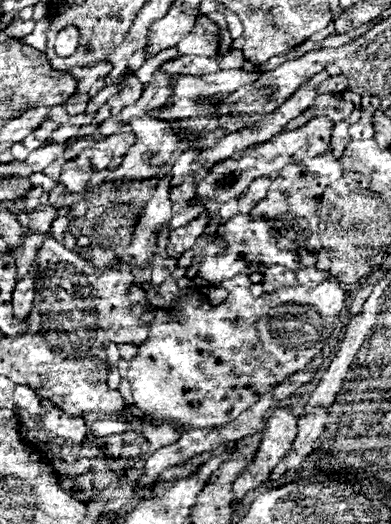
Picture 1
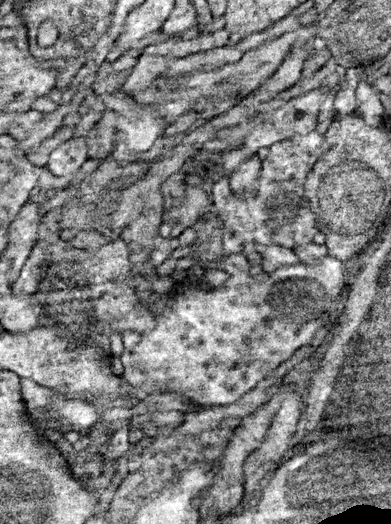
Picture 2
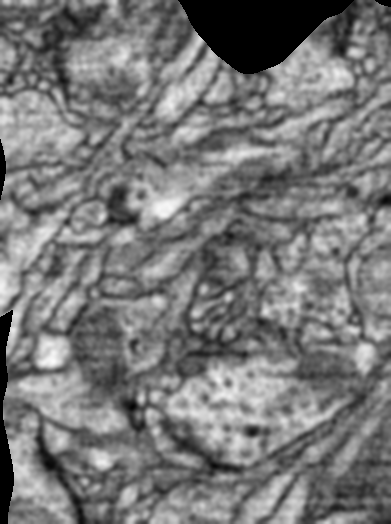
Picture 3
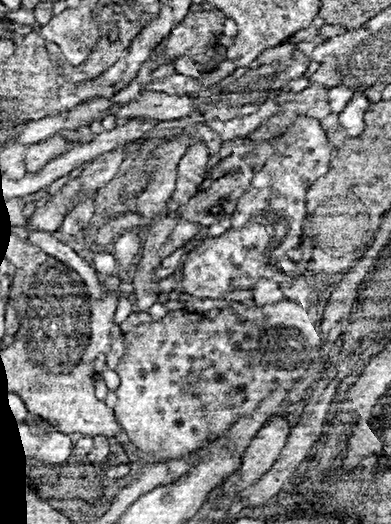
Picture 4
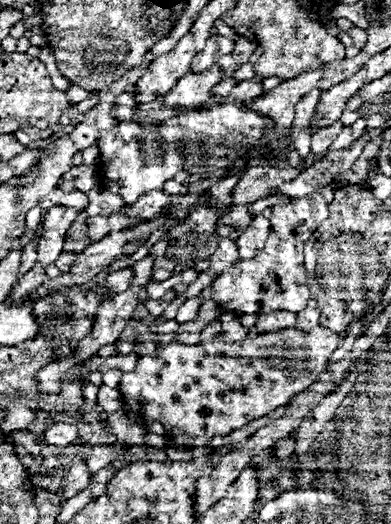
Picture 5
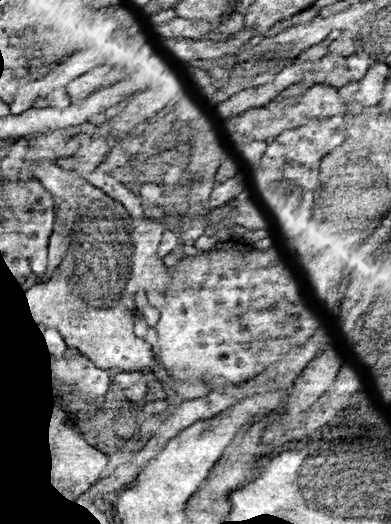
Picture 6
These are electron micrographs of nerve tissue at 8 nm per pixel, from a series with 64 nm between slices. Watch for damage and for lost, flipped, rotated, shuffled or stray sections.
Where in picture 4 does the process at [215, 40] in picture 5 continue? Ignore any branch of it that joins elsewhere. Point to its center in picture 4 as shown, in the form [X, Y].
[198, 37]

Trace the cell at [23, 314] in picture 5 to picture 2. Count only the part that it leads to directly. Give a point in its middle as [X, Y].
[18, 317]

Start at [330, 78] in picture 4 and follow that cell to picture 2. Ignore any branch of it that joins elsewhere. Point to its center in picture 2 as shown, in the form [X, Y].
[317, 60]

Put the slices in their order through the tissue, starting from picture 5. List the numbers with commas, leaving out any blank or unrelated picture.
5, 3, 2, 1, 6, 4

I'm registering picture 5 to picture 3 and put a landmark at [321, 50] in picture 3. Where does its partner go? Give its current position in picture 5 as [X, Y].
[312, 21]

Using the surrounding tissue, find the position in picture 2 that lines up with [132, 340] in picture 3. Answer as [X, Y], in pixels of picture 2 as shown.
[101, 291]

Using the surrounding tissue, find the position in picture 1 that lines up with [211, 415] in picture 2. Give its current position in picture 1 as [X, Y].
[205, 434]

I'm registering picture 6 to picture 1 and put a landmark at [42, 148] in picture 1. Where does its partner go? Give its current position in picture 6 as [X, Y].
[86, 94]

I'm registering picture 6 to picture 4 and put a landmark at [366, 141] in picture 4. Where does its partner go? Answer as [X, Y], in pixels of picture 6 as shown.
[385, 109]

